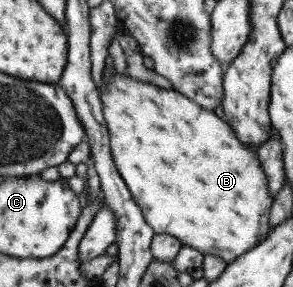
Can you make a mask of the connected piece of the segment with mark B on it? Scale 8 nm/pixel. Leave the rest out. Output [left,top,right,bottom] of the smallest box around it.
[100,71,275,263]

